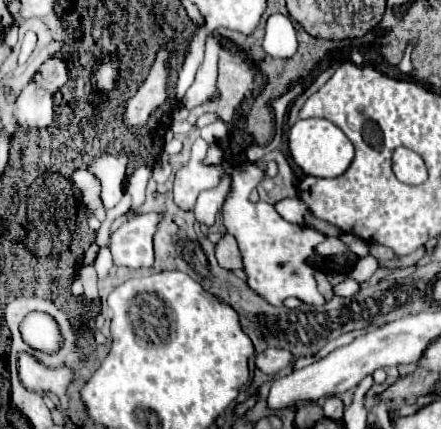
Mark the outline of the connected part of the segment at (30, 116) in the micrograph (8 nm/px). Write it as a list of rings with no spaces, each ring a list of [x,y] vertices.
[[[63,52],[51,54],[39,70],[23,86],[23,112],[17,114],[17,126],[25,130],[53,126],[55,120],[55,92],[67,84],[69,70],[63,60]]]

